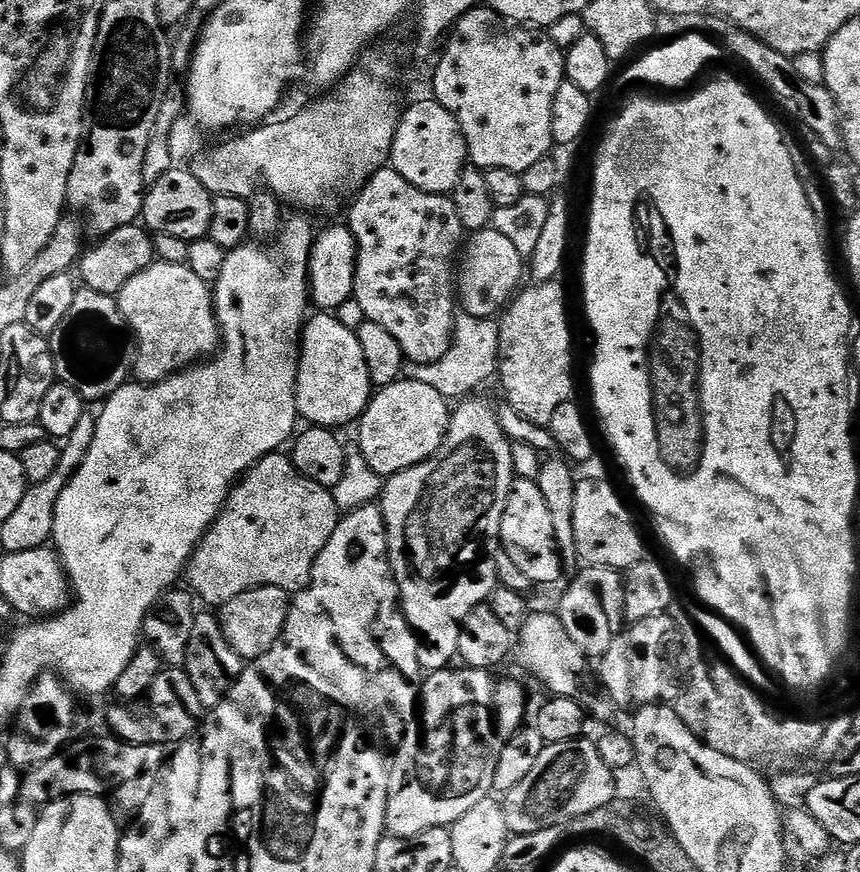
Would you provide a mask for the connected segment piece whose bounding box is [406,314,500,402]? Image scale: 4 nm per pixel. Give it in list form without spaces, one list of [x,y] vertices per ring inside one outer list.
[[[467,314],[457,315],[456,325],[452,331],[452,345],[438,362],[429,364],[408,364],[407,379],[426,382],[434,386],[449,402],[459,401],[473,395],[475,388],[480,388],[488,379],[495,377],[500,362],[500,325],[495,319],[483,320]]]

